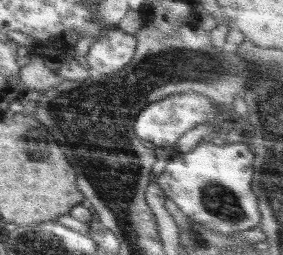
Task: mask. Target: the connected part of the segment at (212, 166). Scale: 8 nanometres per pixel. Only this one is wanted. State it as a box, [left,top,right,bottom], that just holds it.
[156,142,261,236]

